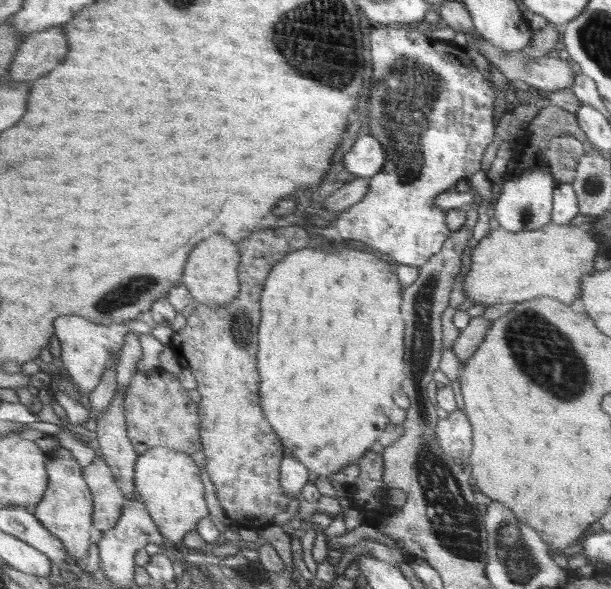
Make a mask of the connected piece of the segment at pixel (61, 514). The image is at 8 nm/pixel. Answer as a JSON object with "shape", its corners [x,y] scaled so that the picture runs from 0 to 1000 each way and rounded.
{"shape":[[[105,759],[97,761],[90,774],[77,781],[80,800],[80,829],[67,856],[61,859],[57,871],[65,886],[87,907],[97,910],[97,917],[106,924],[110,937],[116,941],[124,958],[142,947],[152,927],[149,900],[154,893],[154,874],[157,873],[157,854],[151,827],[141,812],[141,798],[116,764]]]}

